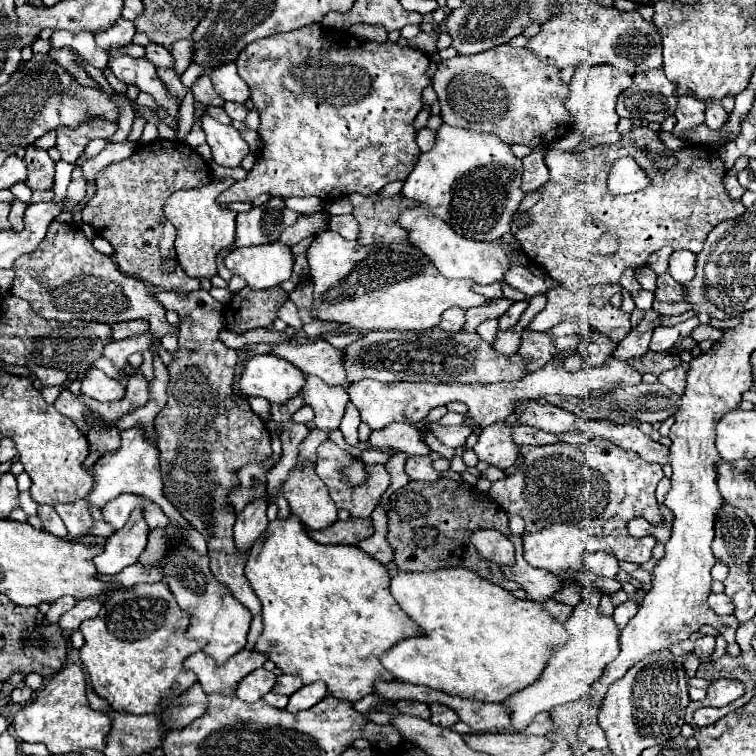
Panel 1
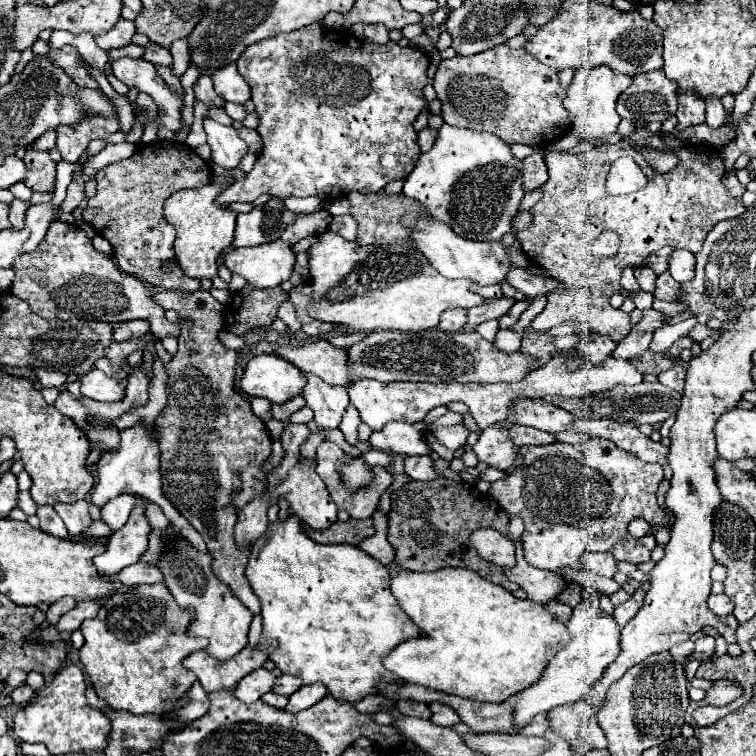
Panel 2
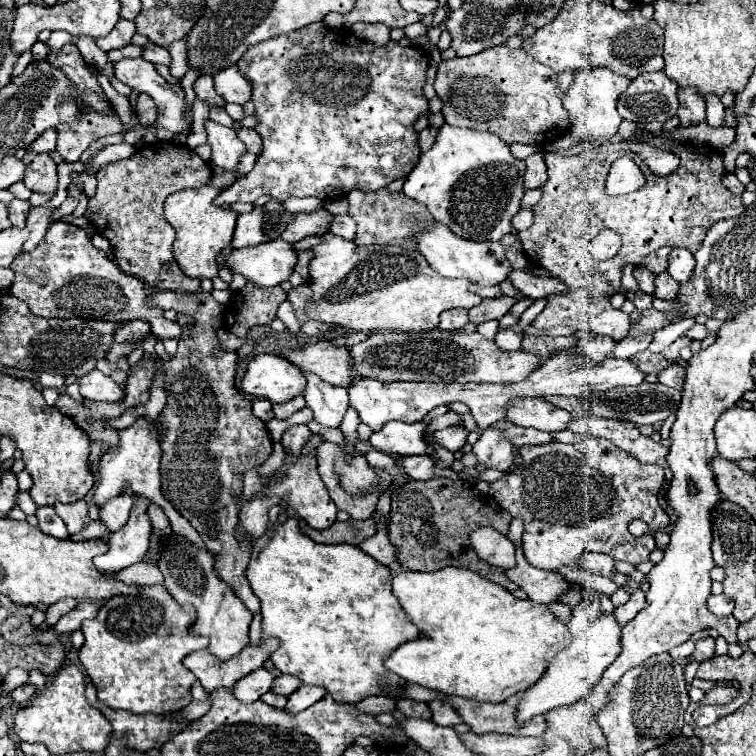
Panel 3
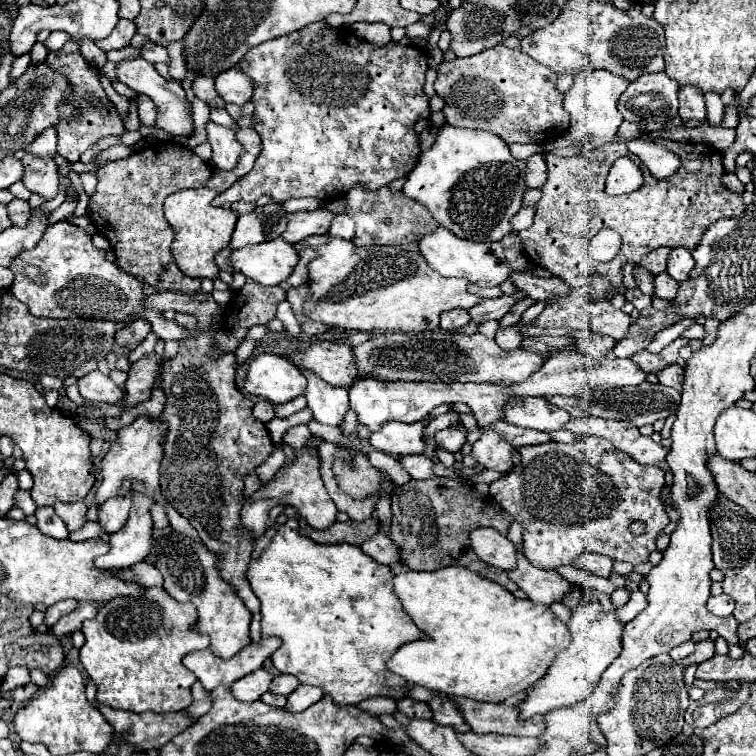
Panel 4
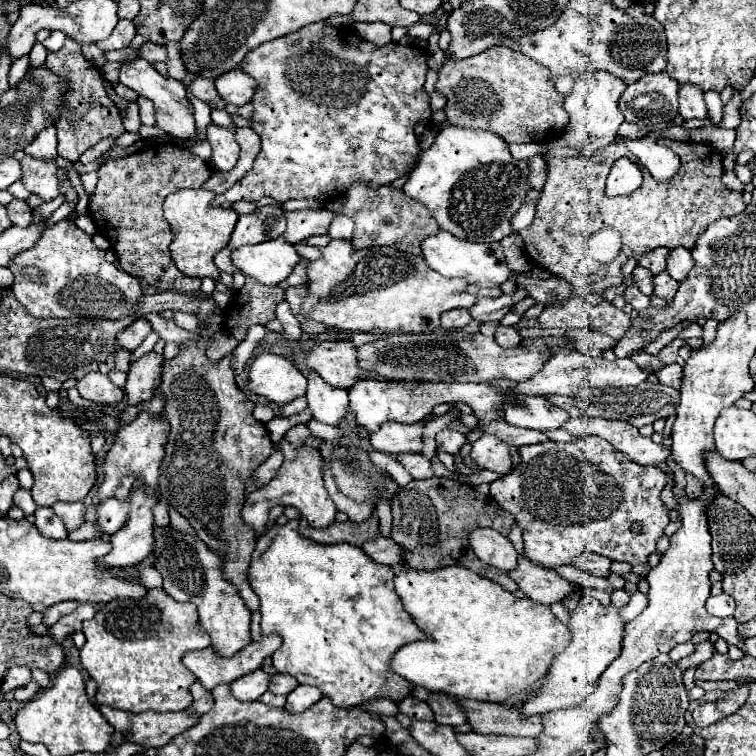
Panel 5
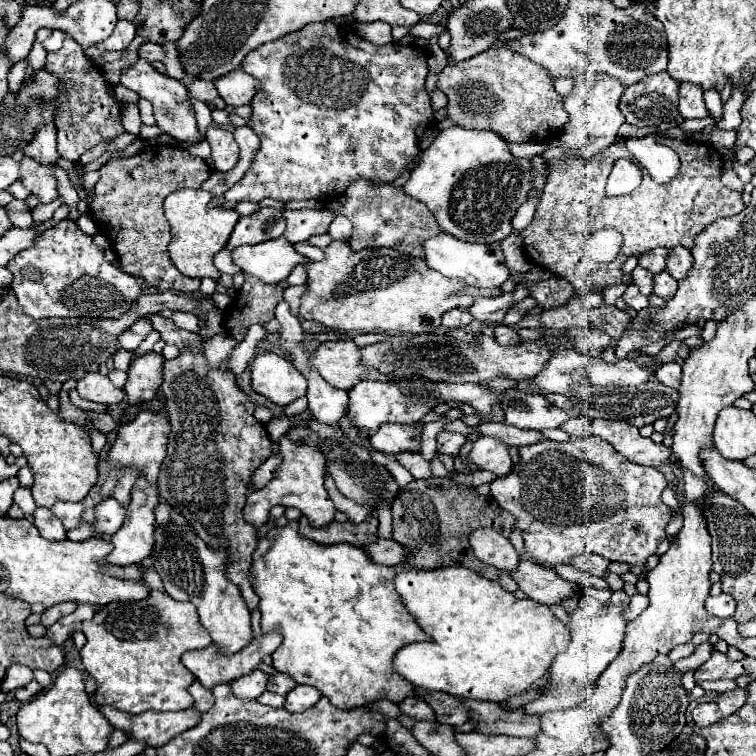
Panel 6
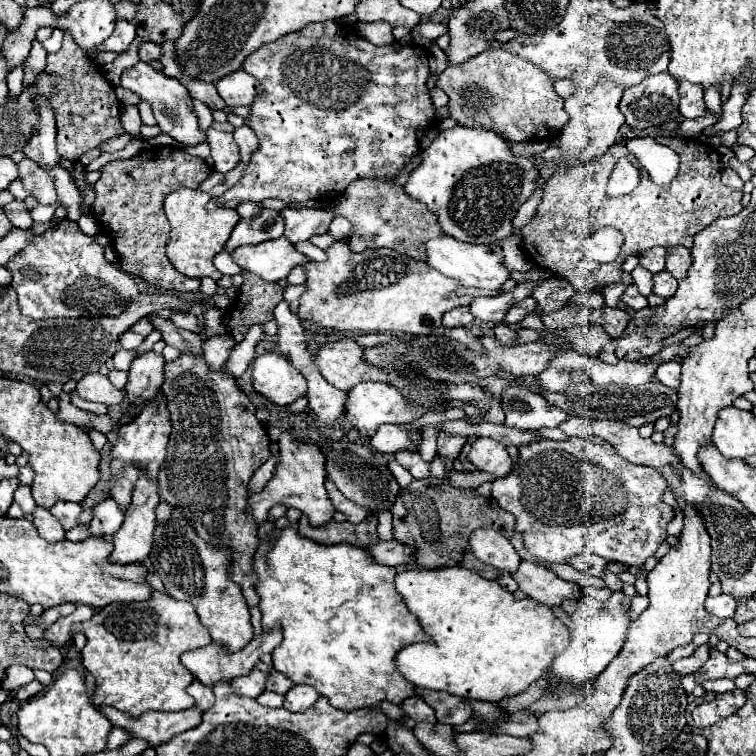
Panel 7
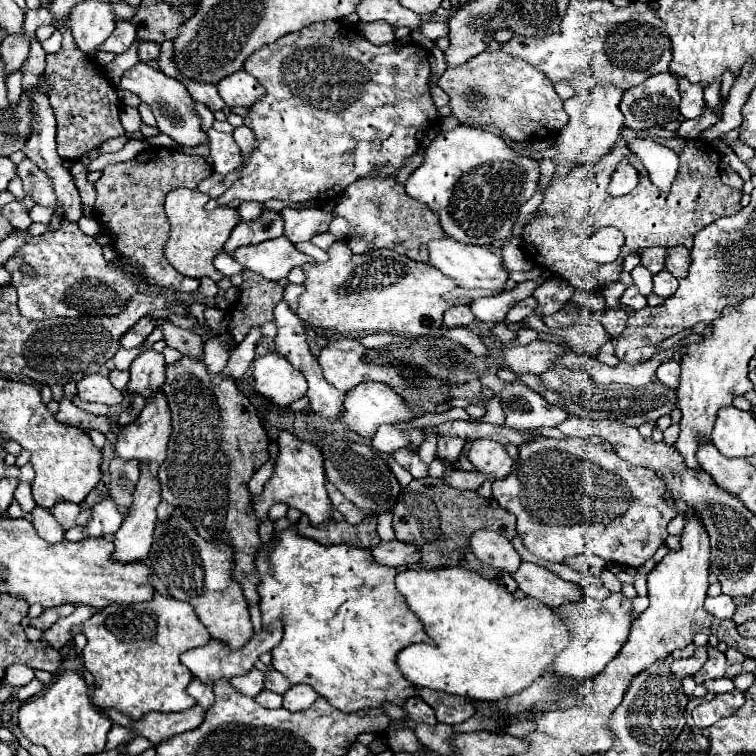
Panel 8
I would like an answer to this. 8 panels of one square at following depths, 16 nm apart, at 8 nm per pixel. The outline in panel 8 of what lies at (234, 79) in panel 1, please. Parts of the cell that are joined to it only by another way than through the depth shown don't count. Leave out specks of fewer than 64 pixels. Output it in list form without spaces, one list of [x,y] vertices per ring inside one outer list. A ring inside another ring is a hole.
[[[240,70],[224,80],[220,80],[216,84],[222,100],[234,108],[234,106],[242,106],[242,108],[250,108],[256,100],[260,100],[260,96],[264,96],[264,88],[260,82],[256,82],[246,70]]]

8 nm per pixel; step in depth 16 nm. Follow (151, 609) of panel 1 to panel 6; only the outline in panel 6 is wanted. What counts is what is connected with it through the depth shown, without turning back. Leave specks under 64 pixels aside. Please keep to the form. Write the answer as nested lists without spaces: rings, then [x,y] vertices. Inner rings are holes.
[[[152,590],[146,600],[140,602],[112,602],[100,608],[92,620],[84,622],[82,632],[86,634],[86,646],[82,648],[82,664],[86,672],[90,672],[96,680],[96,692],[94,692],[94,704],[96,706],[112,706],[128,714],[142,714],[146,710],[158,710],[158,712],[176,712],[192,708],[194,698],[188,694],[188,686],[196,680],[194,674],[180,664],[180,656],[188,650],[206,648],[212,640],[204,628],[200,628],[198,614],[194,604],[178,602],[170,598],[164,592]]]

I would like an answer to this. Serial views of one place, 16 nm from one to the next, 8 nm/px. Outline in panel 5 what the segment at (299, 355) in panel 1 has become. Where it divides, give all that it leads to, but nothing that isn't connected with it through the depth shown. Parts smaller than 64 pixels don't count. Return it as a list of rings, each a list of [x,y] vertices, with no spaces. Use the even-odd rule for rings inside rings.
[[[350,340],[322,342],[308,352],[308,366],[314,368],[328,384],[350,390],[358,380],[386,380],[376,372],[358,366],[358,352]]]

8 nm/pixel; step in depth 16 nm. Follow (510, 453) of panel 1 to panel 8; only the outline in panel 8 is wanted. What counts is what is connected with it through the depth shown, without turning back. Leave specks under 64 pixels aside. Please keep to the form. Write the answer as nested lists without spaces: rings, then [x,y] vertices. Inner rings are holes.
[[[474,440],[468,452],[468,460],[482,474],[488,474],[496,480],[506,478],[512,470],[512,458],[506,454],[504,446],[494,440]]]

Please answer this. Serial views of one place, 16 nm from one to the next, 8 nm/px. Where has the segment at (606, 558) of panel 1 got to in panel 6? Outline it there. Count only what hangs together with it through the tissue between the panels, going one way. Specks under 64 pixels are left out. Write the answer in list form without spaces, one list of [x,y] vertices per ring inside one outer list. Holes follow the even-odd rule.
[[[580,554],[576,558],[570,560],[570,564],[586,574],[592,574],[592,576],[604,576],[606,570],[608,570],[608,560],[598,556],[598,554]]]

